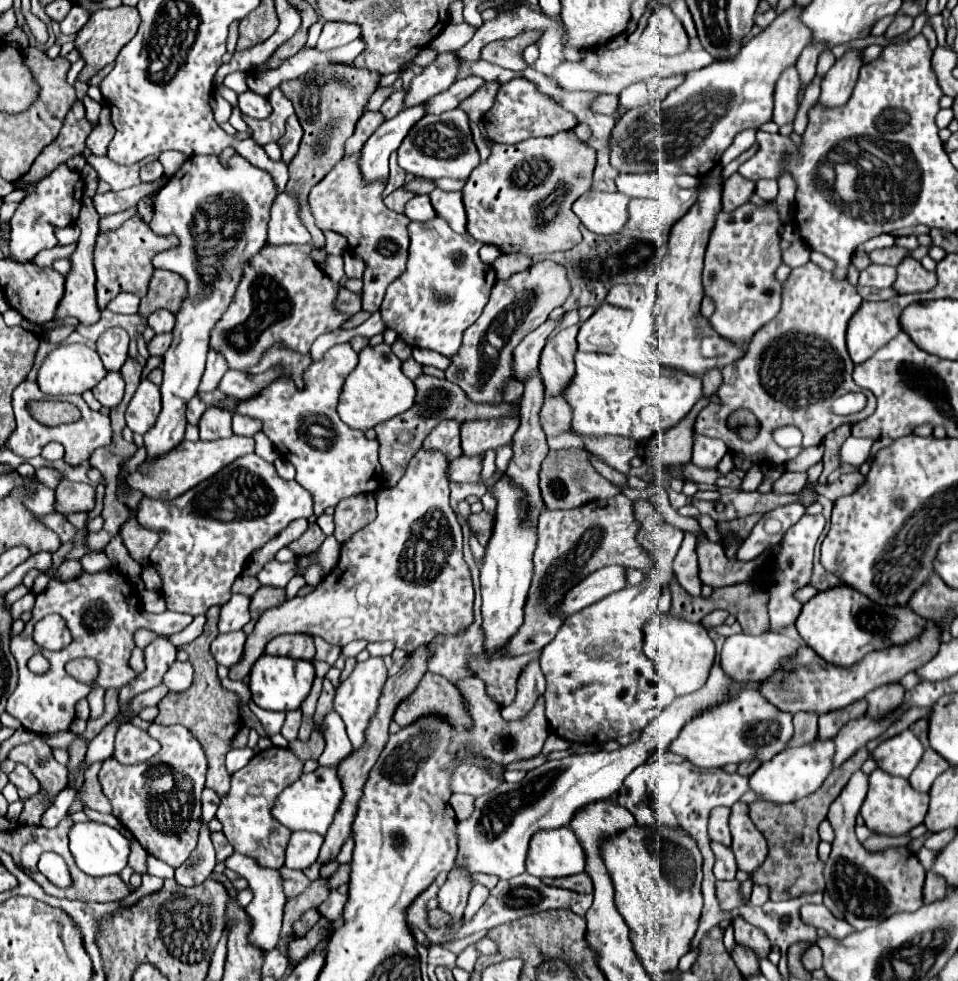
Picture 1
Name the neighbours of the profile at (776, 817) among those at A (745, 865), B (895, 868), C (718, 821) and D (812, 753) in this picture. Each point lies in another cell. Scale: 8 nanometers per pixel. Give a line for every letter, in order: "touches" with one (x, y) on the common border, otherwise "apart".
A: touches (763, 837)
B: touches (840, 793)
C: apart
D: touches (802, 797)

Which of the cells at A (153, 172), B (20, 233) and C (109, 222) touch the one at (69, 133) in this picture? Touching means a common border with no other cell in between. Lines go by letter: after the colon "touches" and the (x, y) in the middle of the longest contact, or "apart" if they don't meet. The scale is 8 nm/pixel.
A: apart
B: touches (46, 175)
C: apart

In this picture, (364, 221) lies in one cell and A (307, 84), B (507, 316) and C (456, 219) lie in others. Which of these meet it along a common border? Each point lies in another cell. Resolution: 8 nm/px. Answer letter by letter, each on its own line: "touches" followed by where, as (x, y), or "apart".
A: touches (313, 187)
B: apart
C: apart

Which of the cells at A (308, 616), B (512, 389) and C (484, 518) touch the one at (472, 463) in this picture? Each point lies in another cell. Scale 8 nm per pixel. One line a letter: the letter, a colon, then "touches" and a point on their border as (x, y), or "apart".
A: touches (447, 472)
B: apart
C: apart

